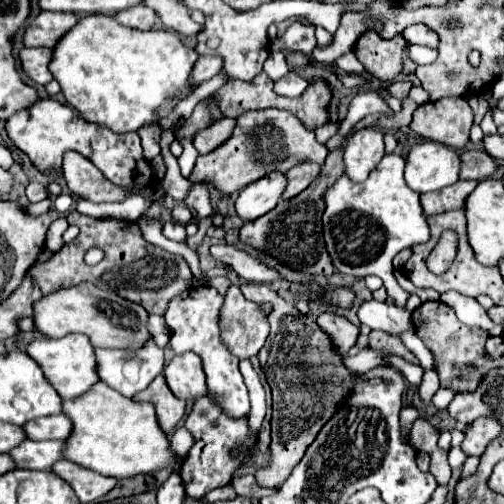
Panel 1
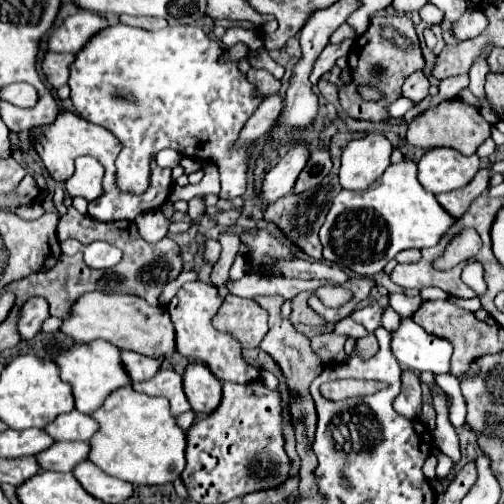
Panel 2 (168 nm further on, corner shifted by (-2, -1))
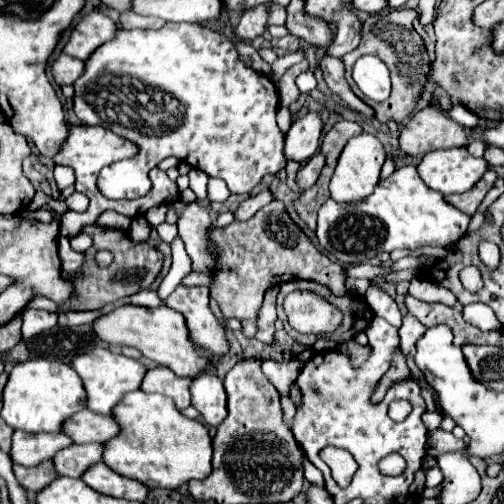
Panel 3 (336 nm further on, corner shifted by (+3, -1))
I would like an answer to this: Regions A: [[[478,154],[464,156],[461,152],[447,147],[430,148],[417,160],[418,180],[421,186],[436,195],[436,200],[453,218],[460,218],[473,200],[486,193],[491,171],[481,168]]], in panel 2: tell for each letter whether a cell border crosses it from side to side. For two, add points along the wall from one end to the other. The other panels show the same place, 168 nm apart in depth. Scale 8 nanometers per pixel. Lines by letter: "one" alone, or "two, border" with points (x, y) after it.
A: two, border (480, 167), (475, 175), (462, 187), (450, 191), (440, 191), (436, 195)

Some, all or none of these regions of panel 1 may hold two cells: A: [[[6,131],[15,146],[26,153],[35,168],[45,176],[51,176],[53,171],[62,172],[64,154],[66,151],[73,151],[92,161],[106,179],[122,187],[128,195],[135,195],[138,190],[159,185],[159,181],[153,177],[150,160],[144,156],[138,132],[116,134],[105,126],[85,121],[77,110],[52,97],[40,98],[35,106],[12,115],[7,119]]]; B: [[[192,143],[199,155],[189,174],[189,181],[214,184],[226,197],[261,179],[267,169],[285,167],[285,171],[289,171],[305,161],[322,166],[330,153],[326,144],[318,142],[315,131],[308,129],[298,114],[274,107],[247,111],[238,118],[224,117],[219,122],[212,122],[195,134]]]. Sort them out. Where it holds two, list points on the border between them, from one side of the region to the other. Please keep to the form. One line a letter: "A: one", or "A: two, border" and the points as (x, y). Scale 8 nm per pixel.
A: one
B: two, border (237, 118), (230, 136), (224, 142), (206, 154), (199, 153)

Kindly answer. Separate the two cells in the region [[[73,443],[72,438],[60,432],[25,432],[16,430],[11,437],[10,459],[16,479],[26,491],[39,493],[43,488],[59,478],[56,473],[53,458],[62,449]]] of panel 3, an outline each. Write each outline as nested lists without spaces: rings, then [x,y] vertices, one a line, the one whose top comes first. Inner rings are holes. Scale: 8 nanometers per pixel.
[[[16,430],[11,437],[9,452],[12,463],[24,466],[38,466],[53,461],[56,453],[68,448],[72,438],[60,432],[25,432]]]
[[[53,461],[43,462],[38,466],[24,466],[13,463],[16,479],[26,491],[39,493],[43,488],[59,478]]]

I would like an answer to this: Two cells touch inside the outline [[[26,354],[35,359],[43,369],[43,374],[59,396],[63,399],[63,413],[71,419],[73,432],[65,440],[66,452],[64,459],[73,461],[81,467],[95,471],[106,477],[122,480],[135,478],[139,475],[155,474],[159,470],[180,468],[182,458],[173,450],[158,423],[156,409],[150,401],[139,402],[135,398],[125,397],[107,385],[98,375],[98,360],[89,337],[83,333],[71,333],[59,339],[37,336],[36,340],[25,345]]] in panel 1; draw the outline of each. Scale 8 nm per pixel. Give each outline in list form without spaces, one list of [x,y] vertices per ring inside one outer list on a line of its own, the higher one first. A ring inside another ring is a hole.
[[[71,333],[59,339],[37,336],[36,340],[25,345],[26,354],[35,359],[43,369],[43,374],[63,400],[78,399],[91,390],[102,379],[98,375],[98,360],[89,337],[83,333]]]
[[[101,380],[78,399],[63,400],[62,406],[62,412],[73,423],[73,432],[65,440],[64,459],[118,480],[180,468],[183,459],[173,450],[162,431],[156,409],[150,401],[139,402],[125,397]]]

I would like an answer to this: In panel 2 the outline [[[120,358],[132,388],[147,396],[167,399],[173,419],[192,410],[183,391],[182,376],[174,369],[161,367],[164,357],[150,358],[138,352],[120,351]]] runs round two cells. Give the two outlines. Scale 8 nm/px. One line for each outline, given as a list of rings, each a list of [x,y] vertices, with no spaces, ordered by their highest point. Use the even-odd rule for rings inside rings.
[[[120,351],[120,358],[130,385],[150,380],[159,370],[163,369],[161,366],[164,357],[150,358],[138,352]]]
[[[161,369],[153,378],[145,382],[136,382],[132,388],[147,396],[162,397],[168,400],[173,419],[192,410],[183,391],[182,376],[174,369]]]

